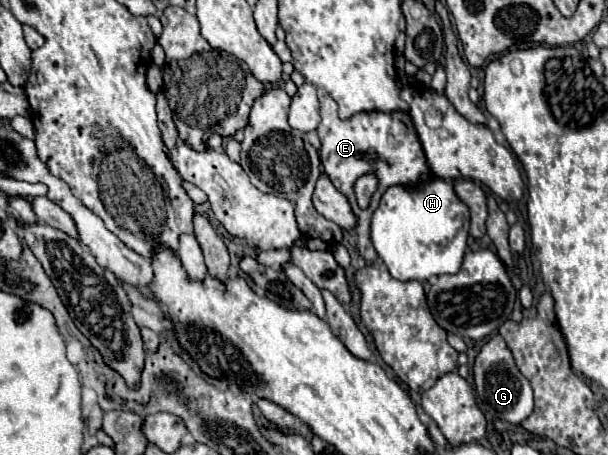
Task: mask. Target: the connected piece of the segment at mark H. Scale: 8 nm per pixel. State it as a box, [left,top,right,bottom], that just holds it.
[371,177,469,281]

